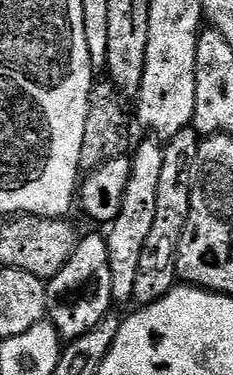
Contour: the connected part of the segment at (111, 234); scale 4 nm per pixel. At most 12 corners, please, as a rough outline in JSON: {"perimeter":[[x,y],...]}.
{"perimeter":[[134,149],[105,243],[114,303],[133,302],[163,149]]}

